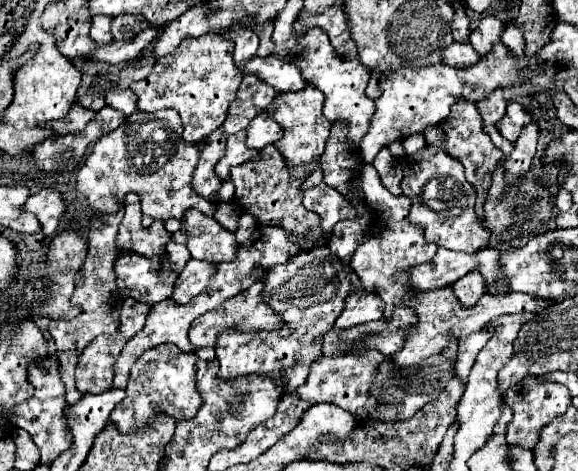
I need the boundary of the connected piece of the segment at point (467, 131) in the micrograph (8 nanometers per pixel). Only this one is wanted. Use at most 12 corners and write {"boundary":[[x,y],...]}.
{"boundary":[[456,100],[440,122],[444,152],[476,188],[476,218],[502,150],[484,132],[474,102]]}

